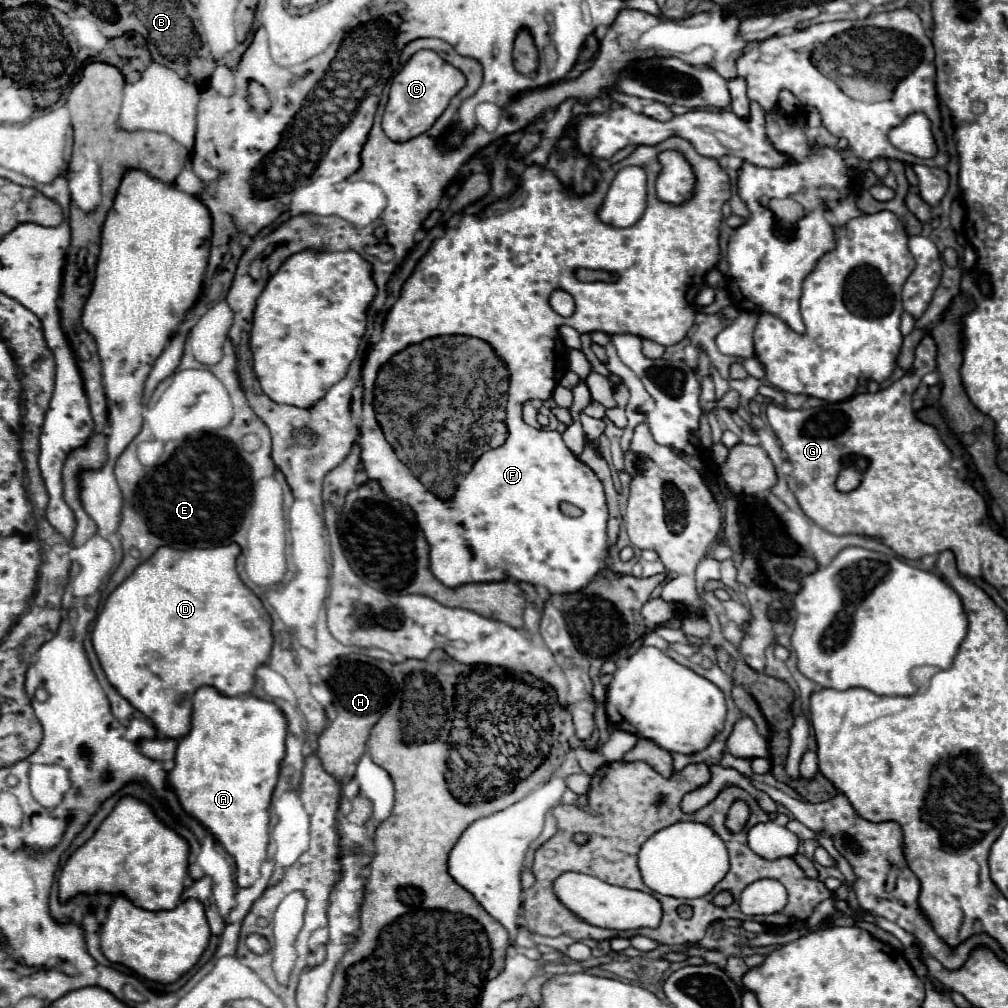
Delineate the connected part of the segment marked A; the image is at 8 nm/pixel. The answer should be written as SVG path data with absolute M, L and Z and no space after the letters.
M200 687L194 695L194 711L190 733L178 741L176 765L170 771L170 785L176 789L182 807L188 815L198 819L236 861L238 887L250 887L260 877L260 865L266 859L270 839L270 801L278 783L280 763L284 759L284 739L288 733L288 719L276 703L258 699L254 695L228 697L216 687Z

